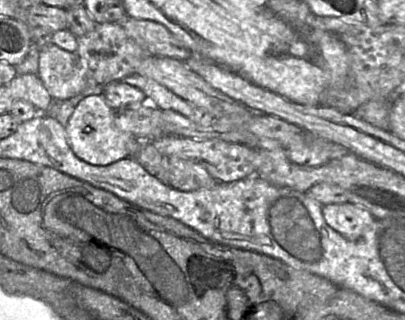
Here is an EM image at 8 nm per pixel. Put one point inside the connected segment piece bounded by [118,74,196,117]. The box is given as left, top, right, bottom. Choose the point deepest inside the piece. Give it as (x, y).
(157, 95)

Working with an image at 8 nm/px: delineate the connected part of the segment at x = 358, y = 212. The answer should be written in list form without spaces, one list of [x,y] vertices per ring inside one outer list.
[[[351,202],[324,205],[322,214],[332,229],[350,241],[361,238],[376,219],[367,209]]]

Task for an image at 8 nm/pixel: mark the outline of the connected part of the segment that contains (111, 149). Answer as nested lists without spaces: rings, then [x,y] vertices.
[[[89,95],[79,102],[65,127],[67,141],[74,154],[84,162],[106,166],[131,157],[140,140],[118,130],[114,124],[117,111],[111,108],[102,95]]]

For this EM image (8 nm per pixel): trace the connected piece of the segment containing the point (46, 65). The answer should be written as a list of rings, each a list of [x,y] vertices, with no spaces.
[[[49,44],[39,50],[37,76],[53,100],[66,100],[80,94],[88,85],[84,65],[76,53]]]

